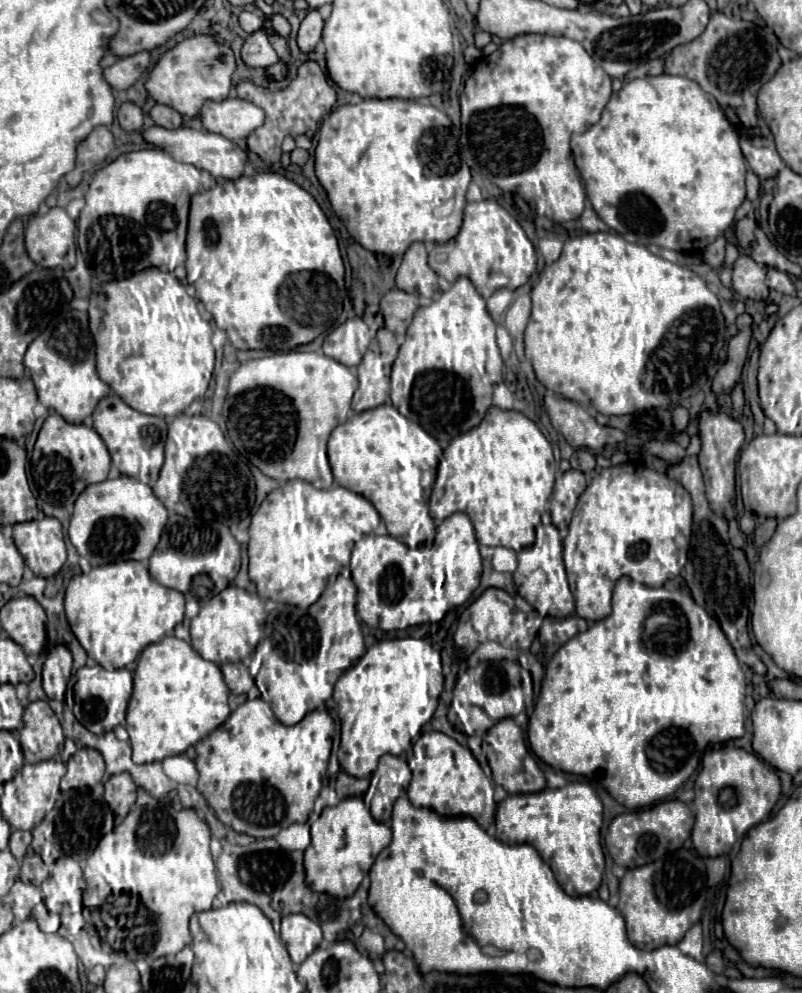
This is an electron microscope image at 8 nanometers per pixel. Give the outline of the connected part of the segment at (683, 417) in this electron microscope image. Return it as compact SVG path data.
M677 406L672 412L673 426L676 431L683 431L689 424L689 412L682 406Z

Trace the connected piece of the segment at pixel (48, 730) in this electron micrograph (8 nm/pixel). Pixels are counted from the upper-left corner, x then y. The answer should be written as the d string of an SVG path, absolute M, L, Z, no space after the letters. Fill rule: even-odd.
M32 702L24 712L24 728L20 730L20 746L26 762L42 762L56 758L62 750L62 726L48 702Z

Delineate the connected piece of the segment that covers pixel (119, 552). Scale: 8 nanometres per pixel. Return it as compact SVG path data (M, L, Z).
M130 476L90 484L76 500L68 526L68 538L76 552L92 566L120 560L148 560L160 540L168 514L148 484Z

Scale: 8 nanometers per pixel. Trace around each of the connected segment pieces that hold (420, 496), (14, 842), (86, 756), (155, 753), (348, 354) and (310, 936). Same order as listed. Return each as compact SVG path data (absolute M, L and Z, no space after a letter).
M382 404L378 408L372 408L372 410L352 416L348 422L336 426L328 440L328 462L330 462L334 480L340 486L370 500L372 506L378 510L380 518L384 520L388 534L392 538L400 540L402 544L406 544L408 548L416 548L424 542L434 540L436 526L434 526L432 516L428 514L426 498L430 498L430 492L432 492L432 486L436 480L438 460L442 455L443 449L438 446L438 442L428 432L424 432L416 422L404 418L390 404Z
M14 830L12 836L10 836L10 852L14 854L14 858L20 862L28 850L32 842L32 834L30 832L24 832L24 830Z
M80 748L74 756L70 756L66 766L68 772L62 778L62 790L96 786L104 776L104 758L92 748Z
M164 636L160 642L148 644L142 650L124 724L130 734L132 760L136 764L186 752L188 746L194 746L216 730L228 714L228 688L218 664L204 660L188 642L180 640L180 636Z
M352 318L326 336L324 354L338 360L344 366L358 366L368 342L370 334L364 326L364 320Z
M304 914L284 916L282 942L286 944L294 964L302 964L322 942L322 930Z

